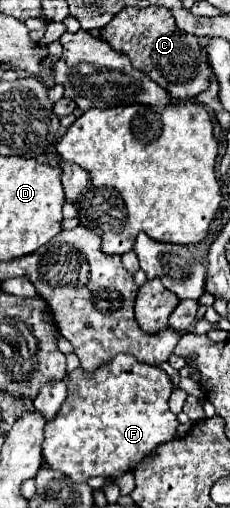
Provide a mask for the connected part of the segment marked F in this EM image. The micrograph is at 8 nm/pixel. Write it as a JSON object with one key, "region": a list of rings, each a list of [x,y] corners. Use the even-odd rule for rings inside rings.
{"region":[[[117,354],[109,366],[95,372],[85,372],[77,368],[69,372],[69,394],[57,412],[55,420],[45,426],[43,458],[51,470],[59,470],[73,478],[73,482],[87,482],[93,476],[119,478],[125,472],[135,470],[135,466],[159,444],[175,438],[177,416],[169,410],[169,396],[173,390],[171,378],[159,368],[137,362],[129,354]]]}

